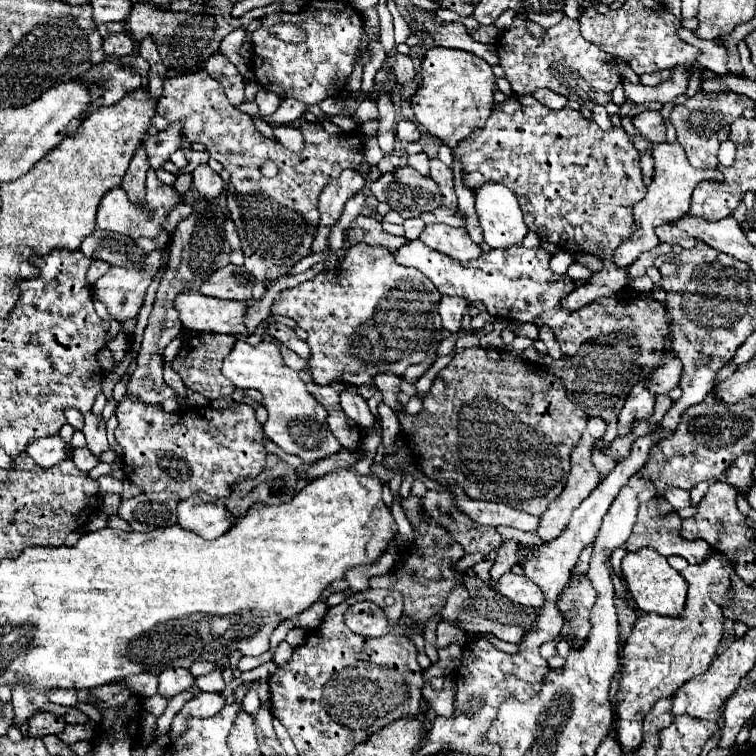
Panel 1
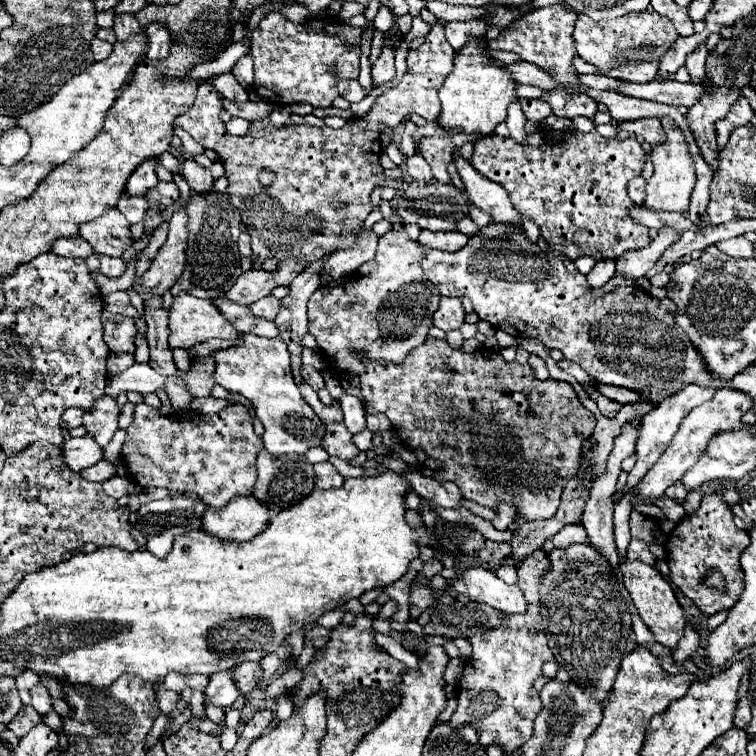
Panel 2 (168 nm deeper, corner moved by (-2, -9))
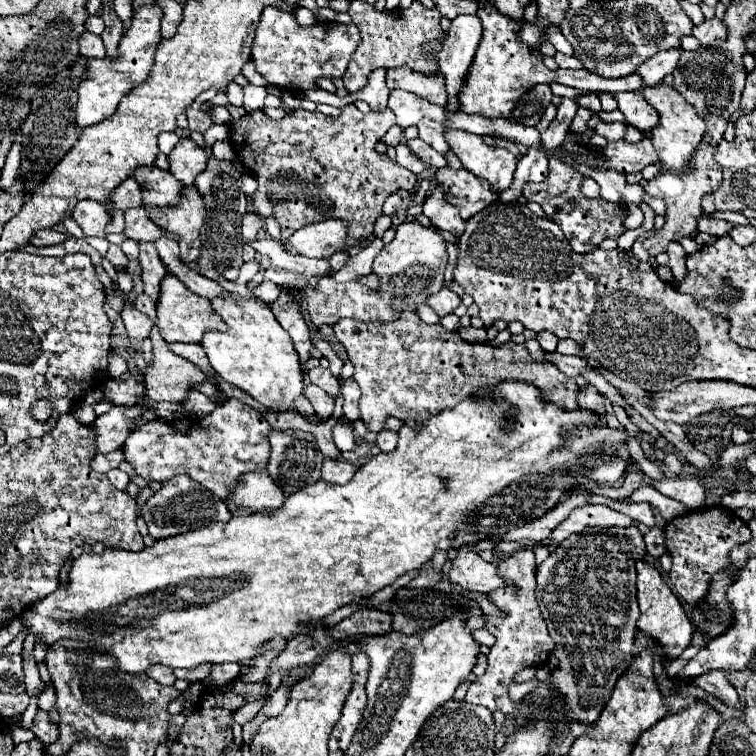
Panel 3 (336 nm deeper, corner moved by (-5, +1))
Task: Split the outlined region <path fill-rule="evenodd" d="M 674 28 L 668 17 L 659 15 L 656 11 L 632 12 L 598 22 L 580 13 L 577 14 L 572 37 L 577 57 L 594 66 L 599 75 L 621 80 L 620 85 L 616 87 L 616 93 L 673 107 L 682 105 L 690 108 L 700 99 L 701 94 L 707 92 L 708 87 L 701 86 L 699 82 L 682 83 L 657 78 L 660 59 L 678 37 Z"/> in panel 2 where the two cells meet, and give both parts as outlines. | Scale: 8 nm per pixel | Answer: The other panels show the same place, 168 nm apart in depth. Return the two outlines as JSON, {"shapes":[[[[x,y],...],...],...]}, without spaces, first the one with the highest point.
{"shapes":[[[[656,11],[632,12],[611,20],[594,21],[588,15],[577,14],[573,26],[573,44],[576,56],[598,70],[599,75],[635,84],[649,83],[657,78],[662,56],[678,37],[668,17]]],[[[656,78],[645,84],[621,82],[615,91],[628,97],[635,97],[635,99],[645,99],[673,107],[682,105],[690,108],[707,90],[708,87],[701,86],[699,82],[682,83],[677,80]]]]}

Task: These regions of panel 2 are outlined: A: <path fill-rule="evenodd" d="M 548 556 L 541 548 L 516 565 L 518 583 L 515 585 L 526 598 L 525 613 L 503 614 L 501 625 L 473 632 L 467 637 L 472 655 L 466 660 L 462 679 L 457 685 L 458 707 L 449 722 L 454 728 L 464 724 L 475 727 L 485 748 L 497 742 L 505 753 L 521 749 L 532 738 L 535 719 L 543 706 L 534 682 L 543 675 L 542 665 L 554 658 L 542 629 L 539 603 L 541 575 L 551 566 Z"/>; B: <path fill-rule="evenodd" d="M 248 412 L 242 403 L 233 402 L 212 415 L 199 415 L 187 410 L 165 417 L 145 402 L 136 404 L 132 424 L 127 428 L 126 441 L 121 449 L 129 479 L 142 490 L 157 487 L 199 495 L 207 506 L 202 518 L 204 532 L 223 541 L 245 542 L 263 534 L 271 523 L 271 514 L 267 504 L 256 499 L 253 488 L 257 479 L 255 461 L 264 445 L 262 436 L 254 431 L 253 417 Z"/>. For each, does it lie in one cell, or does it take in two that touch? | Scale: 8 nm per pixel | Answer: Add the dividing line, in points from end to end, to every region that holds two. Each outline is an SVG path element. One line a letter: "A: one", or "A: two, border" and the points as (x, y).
A: one
B: two, border (252, 494), (238, 494), (223, 506), (207, 507)

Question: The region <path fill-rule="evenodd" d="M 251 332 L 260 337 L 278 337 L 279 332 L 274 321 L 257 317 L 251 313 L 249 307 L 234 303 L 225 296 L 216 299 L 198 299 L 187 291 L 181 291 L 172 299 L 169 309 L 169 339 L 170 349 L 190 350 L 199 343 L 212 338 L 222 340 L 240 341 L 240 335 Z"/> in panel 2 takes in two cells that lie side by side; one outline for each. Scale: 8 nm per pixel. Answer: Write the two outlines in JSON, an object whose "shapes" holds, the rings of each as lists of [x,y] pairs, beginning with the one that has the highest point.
{"shapes":[[[[181,291],[172,299],[169,309],[169,339],[168,346],[170,349],[190,350],[199,343],[212,338],[222,340],[240,341],[239,331],[228,322],[228,320],[216,310],[211,300],[198,299],[187,291]]],[[[225,296],[216,297],[211,302],[216,306],[216,310],[220,311],[220,314],[230,322],[234,329],[239,331],[240,335],[244,332],[251,332],[266,338],[279,336],[274,321],[253,315],[249,307],[234,303]]]]}

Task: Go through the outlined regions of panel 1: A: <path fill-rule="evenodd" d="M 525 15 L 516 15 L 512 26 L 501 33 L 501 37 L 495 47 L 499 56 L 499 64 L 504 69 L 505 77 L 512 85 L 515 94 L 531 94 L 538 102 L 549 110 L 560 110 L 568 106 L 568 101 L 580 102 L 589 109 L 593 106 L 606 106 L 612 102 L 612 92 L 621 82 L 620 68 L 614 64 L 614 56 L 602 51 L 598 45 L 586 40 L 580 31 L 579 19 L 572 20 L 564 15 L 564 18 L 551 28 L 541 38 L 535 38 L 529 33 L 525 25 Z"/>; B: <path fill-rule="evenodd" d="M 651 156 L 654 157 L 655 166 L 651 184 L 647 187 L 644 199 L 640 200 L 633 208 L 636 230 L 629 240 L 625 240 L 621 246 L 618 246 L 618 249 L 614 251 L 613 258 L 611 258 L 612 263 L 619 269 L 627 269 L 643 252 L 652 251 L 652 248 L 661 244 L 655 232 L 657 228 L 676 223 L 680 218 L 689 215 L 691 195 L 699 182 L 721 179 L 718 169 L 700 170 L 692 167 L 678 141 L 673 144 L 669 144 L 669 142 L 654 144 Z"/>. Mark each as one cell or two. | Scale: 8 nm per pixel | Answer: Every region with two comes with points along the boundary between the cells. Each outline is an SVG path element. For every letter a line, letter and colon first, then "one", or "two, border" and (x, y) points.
A: two, border (531, 95), (539, 87), (545, 87), (565, 96), (569, 100)
B: one

